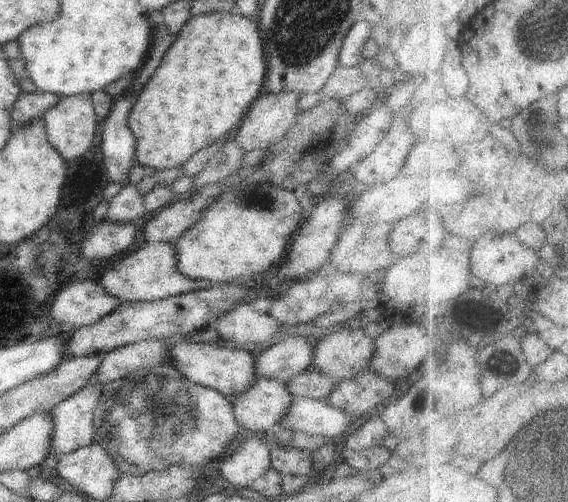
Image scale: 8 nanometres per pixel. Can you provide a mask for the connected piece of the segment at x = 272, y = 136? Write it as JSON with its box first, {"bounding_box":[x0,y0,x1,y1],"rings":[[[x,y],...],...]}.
{"bounding_box":[228,90,302,152],"rings":[[[291,90],[258,94],[245,112],[246,115],[238,123],[238,126],[229,132],[228,138],[236,139],[244,152],[258,150],[258,148],[265,150],[272,147],[294,126],[298,114],[302,111],[298,105],[299,100],[300,93]]]}

